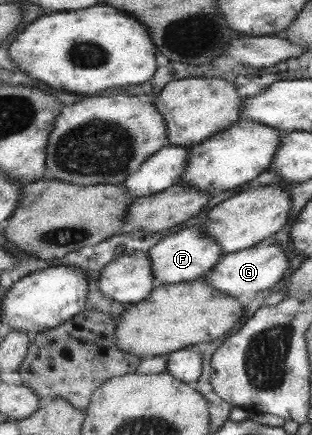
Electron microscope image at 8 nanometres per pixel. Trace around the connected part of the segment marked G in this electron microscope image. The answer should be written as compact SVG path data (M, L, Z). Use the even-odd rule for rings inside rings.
M264 242L251 246L249 249L240 249L235 253L223 253L214 268L203 275L205 285L221 291L223 295L229 295L245 305L259 292L271 288L273 284L281 280L283 272L289 268L287 260L288 250L274 243Z

